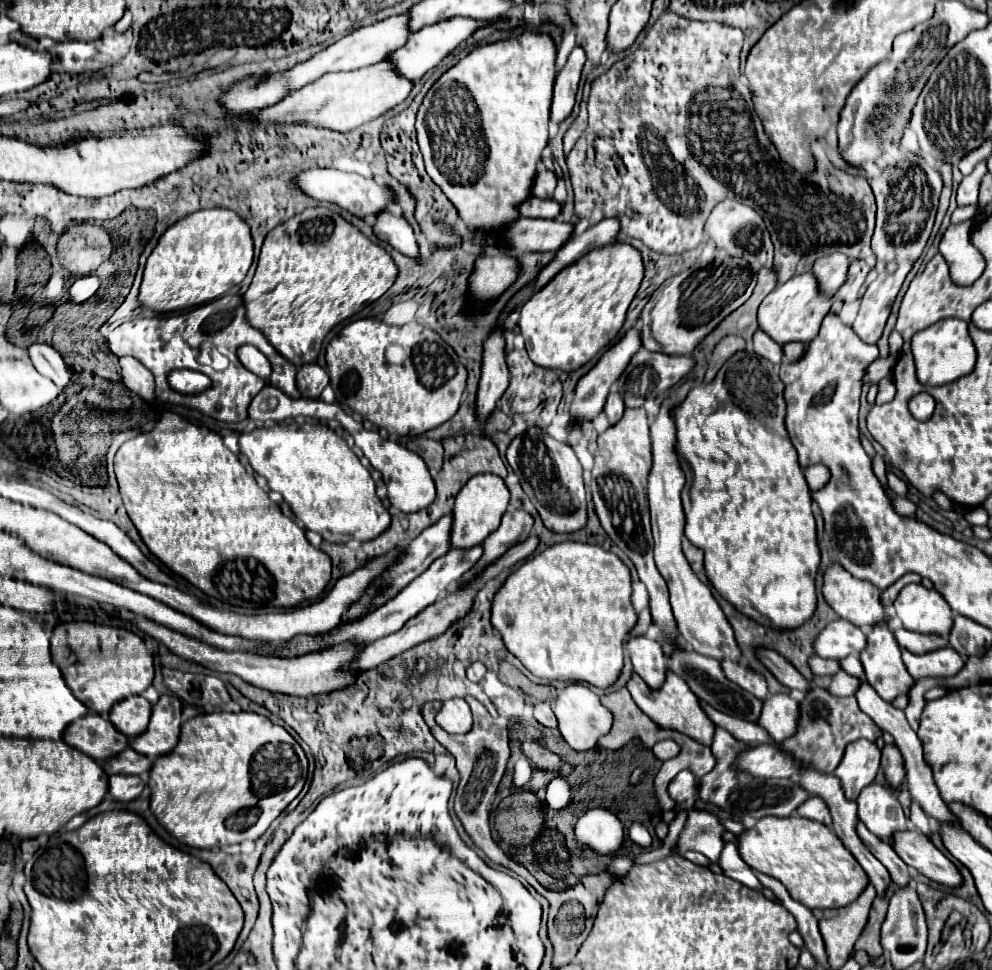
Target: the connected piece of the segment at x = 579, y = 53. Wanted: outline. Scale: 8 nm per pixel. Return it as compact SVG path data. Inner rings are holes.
M577 45L571 51L565 69L559 73L555 81L555 93L553 93L553 105L551 105L551 117L555 123L561 123L575 105L575 93L577 93L583 65L585 65L585 53L583 53L583 47Z

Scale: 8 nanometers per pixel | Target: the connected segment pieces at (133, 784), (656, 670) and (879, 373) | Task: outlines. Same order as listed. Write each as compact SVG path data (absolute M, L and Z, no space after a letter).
M111 775L109 777L109 793L117 801L133 801L141 795L145 781L137 775Z
M645 635L633 637L627 641L627 651L633 663L633 669L647 681L649 687L659 689L665 681L667 671L667 657L659 641L653 641Z
M877 359L873 365L869 365L869 369L867 369L867 375L865 375L865 383L867 381L871 381L871 383L877 383L877 381L881 381L887 373L891 373L893 371L893 361L891 359Z

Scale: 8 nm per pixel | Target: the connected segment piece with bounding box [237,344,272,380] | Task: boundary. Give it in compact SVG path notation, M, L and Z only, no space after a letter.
M245 344L239 347L237 355L243 365L264 380L268 380L272 368L269 360L254 346Z

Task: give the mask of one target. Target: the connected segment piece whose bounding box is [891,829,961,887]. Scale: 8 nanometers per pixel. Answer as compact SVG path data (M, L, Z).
M899 831L895 833L895 837L891 837L891 845L907 865L915 867L925 877L947 887L961 885L961 875L957 867L921 831Z

